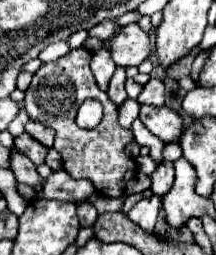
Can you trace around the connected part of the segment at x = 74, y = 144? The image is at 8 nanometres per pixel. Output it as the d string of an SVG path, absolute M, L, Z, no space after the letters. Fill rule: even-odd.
M83 48L71 50L67 56L59 58L57 62L43 64L35 76L31 86L25 90L23 108L27 110L29 118L41 124L47 124L55 130L53 148L63 158L63 170L69 172L73 178L89 178L97 192L105 196L121 196L125 192L125 174L129 170L129 180L135 176L137 166L131 158L125 156L125 146L133 140L133 132L125 130L117 122L117 106L107 98L107 94L97 86L95 76L89 68L91 54ZM95 98L103 104L103 120L93 130L83 130L75 124L77 108L83 100ZM131 162L131 164L129 164Z

